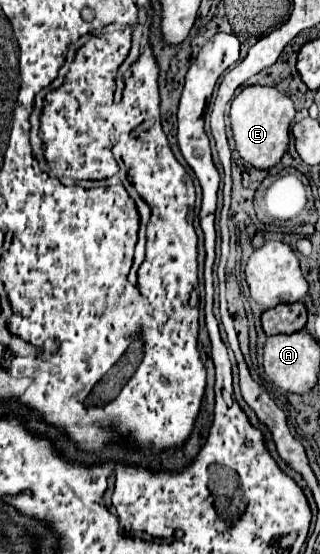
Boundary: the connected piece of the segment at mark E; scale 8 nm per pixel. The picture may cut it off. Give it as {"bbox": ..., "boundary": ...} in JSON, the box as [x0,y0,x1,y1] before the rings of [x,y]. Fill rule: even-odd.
{"bbox":[229,85,295,169],"boundary":[[[249,85],[233,99],[229,111],[231,133],[235,139],[235,149],[243,161],[255,169],[271,169],[281,161],[289,145],[289,125],[295,117],[293,101],[275,87]]]}

